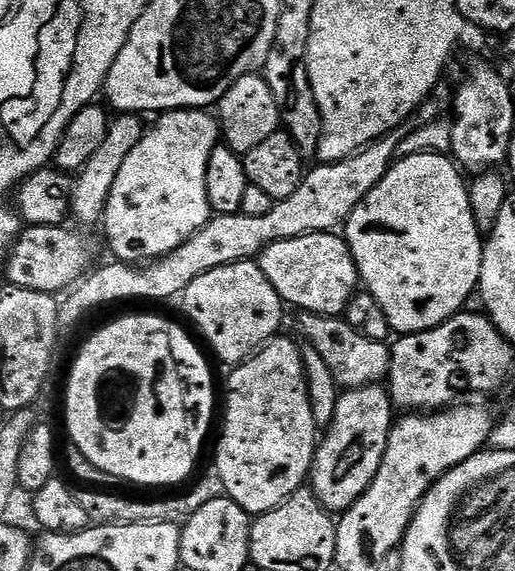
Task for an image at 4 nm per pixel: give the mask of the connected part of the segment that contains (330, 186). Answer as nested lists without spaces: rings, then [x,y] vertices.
[[[447,83],[436,84],[418,112],[414,112],[392,132],[386,132],[381,139],[364,146],[360,152],[337,162],[316,163],[316,168],[304,175],[297,190],[293,190],[289,198],[274,201],[266,214],[245,214],[242,211],[224,216],[215,214],[205,222],[205,226],[201,226],[201,230],[197,230],[197,234],[193,234],[193,238],[159,260],[152,260],[142,266],[110,262],[101,265],[99,269],[96,267],[66,293],[67,301],[64,299],[61,304],[62,323],[75,324],[86,312],[103,308],[106,304],[119,304],[122,300],[171,300],[174,296],[175,299],[182,297],[193,278],[209,270],[217,270],[217,266],[255,260],[264,248],[285,238],[329,232],[338,229],[338,224],[339,227],[346,225],[347,219],[353,210],[357,210],[365,194],[369,194],[369,190],[373,190],[373,186],[377,186],[377,182],[381,182],[381,178],[385,178],[391,169],[397,156],[398,144],[419,127],[433,123],[452,111],[457,88],[454,83]]]

